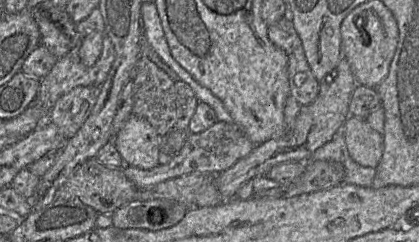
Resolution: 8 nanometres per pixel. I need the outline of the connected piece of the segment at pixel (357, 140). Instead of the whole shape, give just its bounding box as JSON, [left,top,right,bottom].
[342,115,383,168]

